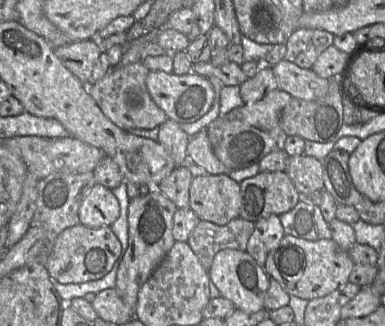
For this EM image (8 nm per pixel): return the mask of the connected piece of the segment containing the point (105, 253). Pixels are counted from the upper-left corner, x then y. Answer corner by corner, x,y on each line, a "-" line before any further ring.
82,224
66,228
45,259
50,277
61,284
85,283
108,274
121,252
121,243
109,226
89,228

